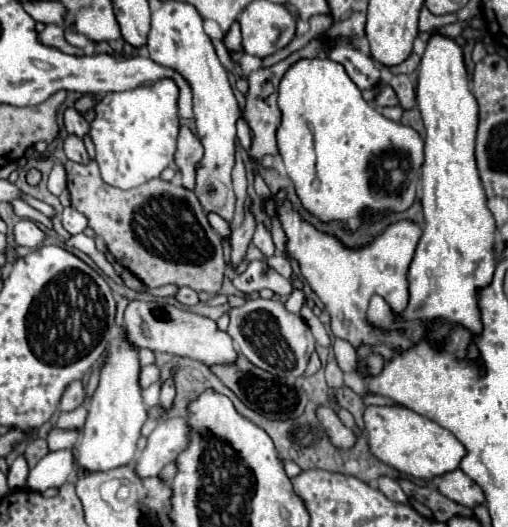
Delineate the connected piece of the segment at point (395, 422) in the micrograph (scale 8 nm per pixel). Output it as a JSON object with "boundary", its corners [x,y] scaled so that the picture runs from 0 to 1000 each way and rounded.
{"boundary":[[[789,770],[719,774],[719,816],[726,824],[726,846],[738,869],[754,880],[801,899],[809,907],[829,907],[848,915],[860,903],[892,896],[904,888],[904,877],[919,861],[915,846],[860,801]]]}

